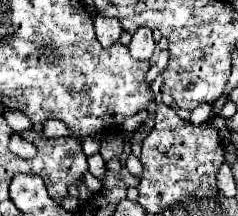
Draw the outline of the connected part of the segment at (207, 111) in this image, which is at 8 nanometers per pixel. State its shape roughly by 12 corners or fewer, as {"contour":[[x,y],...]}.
{"contour":[[202,103],[195,108],[189,121],[201,124],[212,116],[212,105]]}

